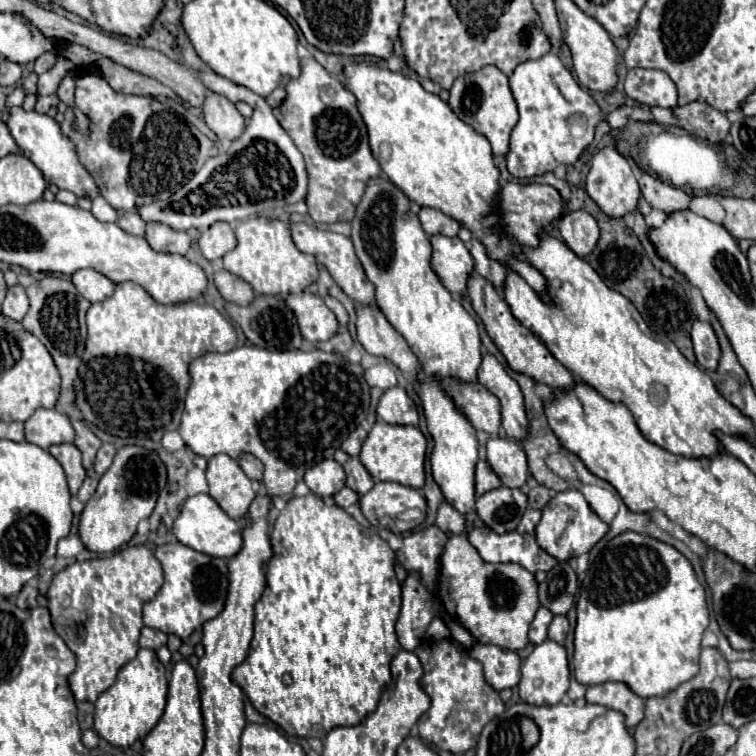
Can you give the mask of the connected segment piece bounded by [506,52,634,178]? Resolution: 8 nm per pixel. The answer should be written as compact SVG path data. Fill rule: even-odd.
M548 52L538 60L518 64L510 76L510 88L518 104L520 120L512 130L506 162L508 172L516 178L552 172L560 164L574 164L582 150L592 142L594 128L602 118L606 118L614 128L624 128L634 110L632 106L624 104L604 116L592 96L578 86L554 52Z

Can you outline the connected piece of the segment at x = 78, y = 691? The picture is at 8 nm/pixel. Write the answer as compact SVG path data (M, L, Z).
M144 544L130 546L114 552L112 556L74 562L58 572L48 590L48 610L52 616L54 630L64 638L66 646L76 654L76 670L70 676L70 688L78 702L82 702L82 680L84 680L84 700L94 702L100 692L108 690L118 670L136 658L138 652L138 636L142 630L142 606L156 596L160 586L164 584L164 572L154 552Z

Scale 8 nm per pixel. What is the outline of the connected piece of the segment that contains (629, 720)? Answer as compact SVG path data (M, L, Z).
M604 682L588 686L586 702L602 704L606 708L622 712L626 716L626 728L636 726L644 718L644 700L622 682Z

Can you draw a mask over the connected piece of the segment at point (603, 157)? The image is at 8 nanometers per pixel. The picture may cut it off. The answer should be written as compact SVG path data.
M612 146L602 148L594 156L588 178L586 178L586 192L612 218L620 218L628 212L634 212L636 204L638 204L638 198L640 198L640 186L636 182L636 176L632 172L628 160Z

